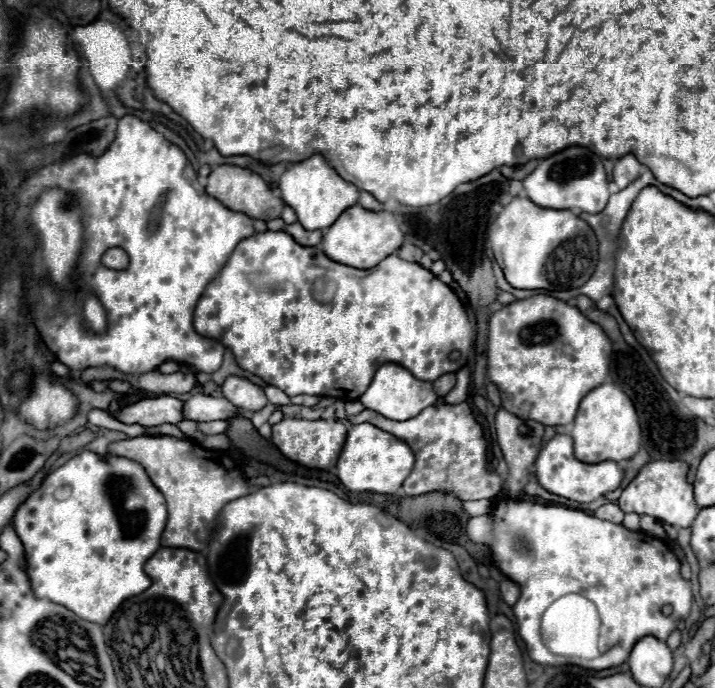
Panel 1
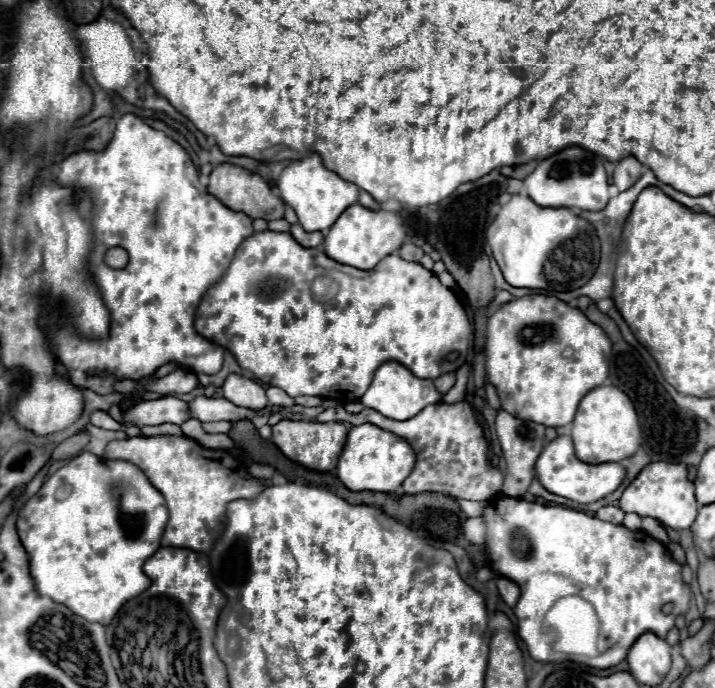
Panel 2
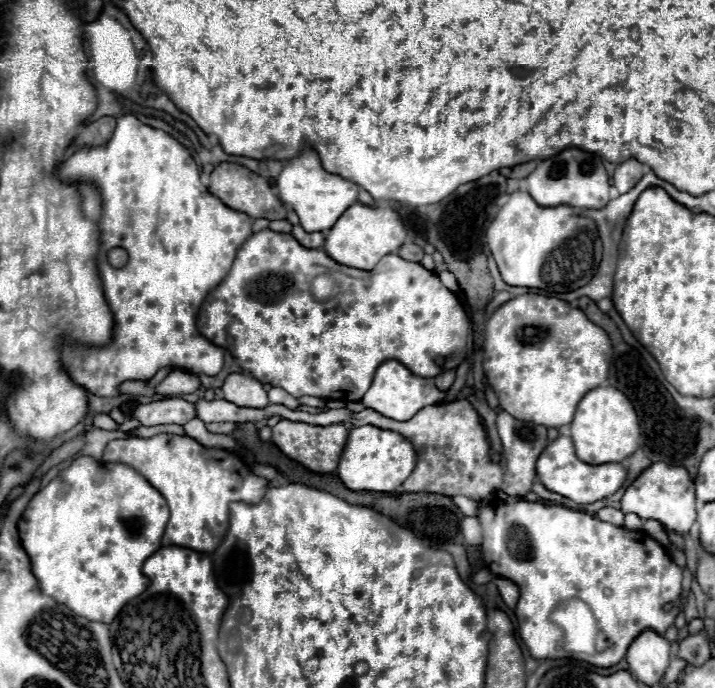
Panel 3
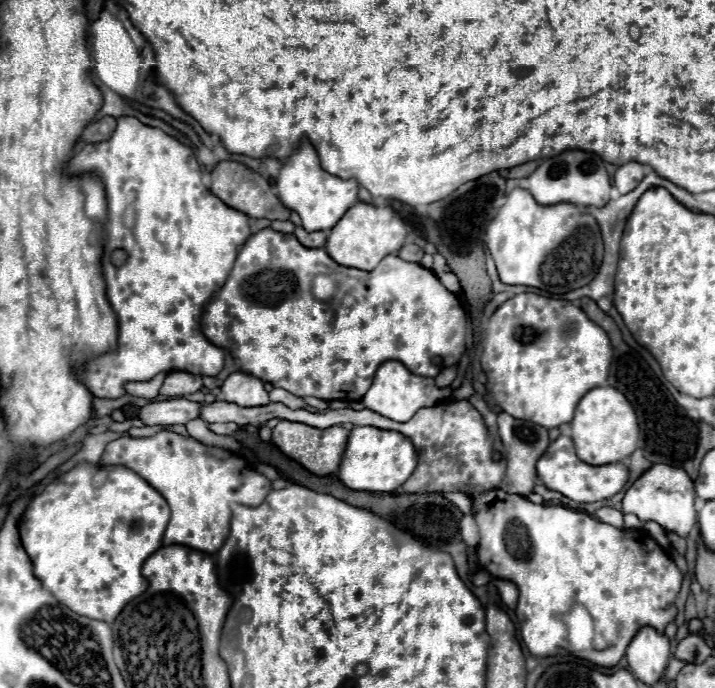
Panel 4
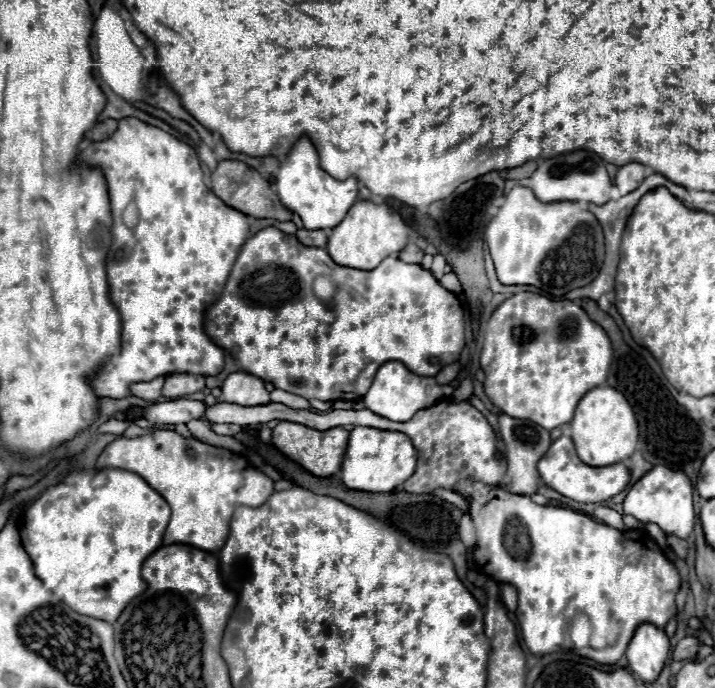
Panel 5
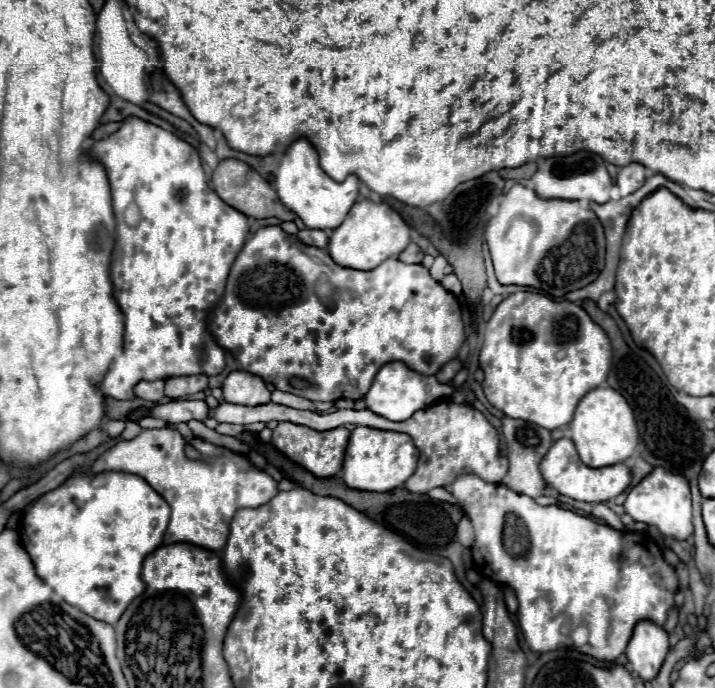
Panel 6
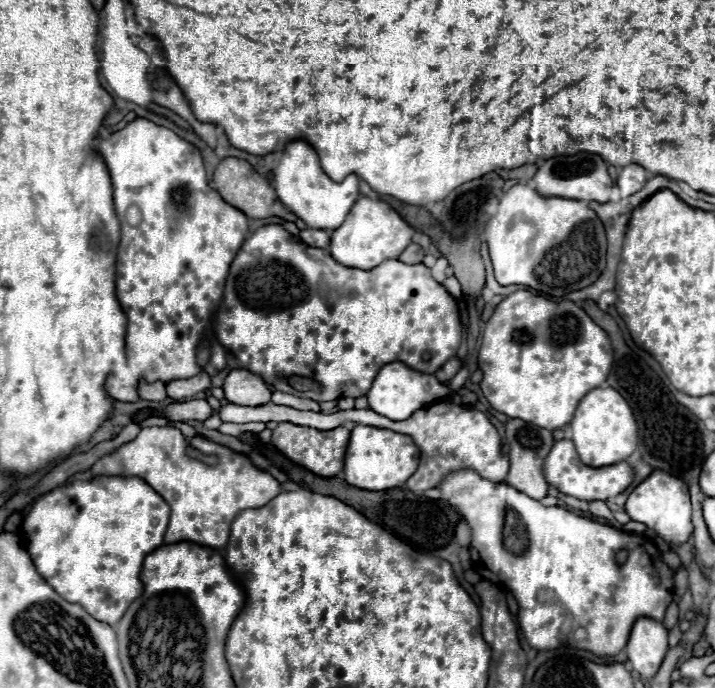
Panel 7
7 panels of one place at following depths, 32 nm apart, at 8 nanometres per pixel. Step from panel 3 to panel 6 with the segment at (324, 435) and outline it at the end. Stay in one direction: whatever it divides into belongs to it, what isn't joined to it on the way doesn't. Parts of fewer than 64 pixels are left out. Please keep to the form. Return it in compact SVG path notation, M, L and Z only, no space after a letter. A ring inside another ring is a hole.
M280 422L274 428L272 444L280 452L284 452L290 460L298 462L308 472L312 472L314 476L334 476L342 470L342 460L344 460L348 436L350 436L350 430L346 430L346 428L332 428L332 430L318 432L318 430L312 430L308 426L300 426L300 424L292 424L292 422Z

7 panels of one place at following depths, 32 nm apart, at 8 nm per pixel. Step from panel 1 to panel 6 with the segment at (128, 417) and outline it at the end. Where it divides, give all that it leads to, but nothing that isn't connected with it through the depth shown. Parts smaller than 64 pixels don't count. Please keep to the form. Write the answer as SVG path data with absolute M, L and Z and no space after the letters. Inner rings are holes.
M172 400L168 404L158 404L148 410L150 418L164 420L168 424L180 424L190 420L206 420L208 404L204 400Z

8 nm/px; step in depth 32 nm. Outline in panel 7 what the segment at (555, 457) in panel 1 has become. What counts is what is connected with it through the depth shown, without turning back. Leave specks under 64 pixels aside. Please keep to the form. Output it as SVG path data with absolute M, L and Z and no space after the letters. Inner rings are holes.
M572 440L554 442L550 454L544 460L544 476L546 476L546 482L550 486L554 486L558 492L562 492L566 496L572 496L572 498L578 498L578 500L586 500L586 502L614 498L614 496L622 494L634 480L634 472L632 472L632 468L626 462L618 462L618 464L602 466L602 468L586 466L580 460Z

